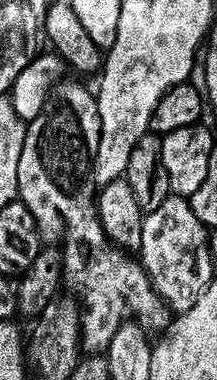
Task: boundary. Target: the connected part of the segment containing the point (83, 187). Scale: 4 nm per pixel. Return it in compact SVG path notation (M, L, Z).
M63 81L57 83L57 85L50 90L50 94L46 97L46 104L43 105L42 110L39 111L36 118L29 120L28 126L25 128L22 137L20 165L18 166L18 199L28 209L28 213L32 213L32 217L38 226L38 234L42 236L43 240L50 245L60 245L60 254L62 256L62 281L65 290L80 304L81 350L86 353L105 352L107 345L112 341L112 335L116 333L116 329L120 329L120 325L127 321L138 323L146 328L147 332L154 333L154 331L158 330L158 332L161 332L172 319L171 312L168 310L165 301L154 292L154 286L150 283L148 273L143 269L141 262L139 262L133 254L127 253L123 248L111 243L109 237L106 235L106 230L102 228L102 222L98 219L96 187L92 182L96 145L100 145L100 113L98 112L98 101L95 92L91 90L91 88L89 91L88 88L81 87L78 83Z

